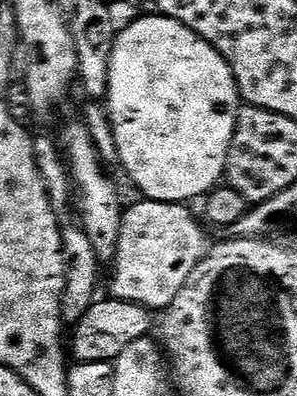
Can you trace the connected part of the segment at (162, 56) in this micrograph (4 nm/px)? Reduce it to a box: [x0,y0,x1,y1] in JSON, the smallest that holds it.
[106,16,242,203]

